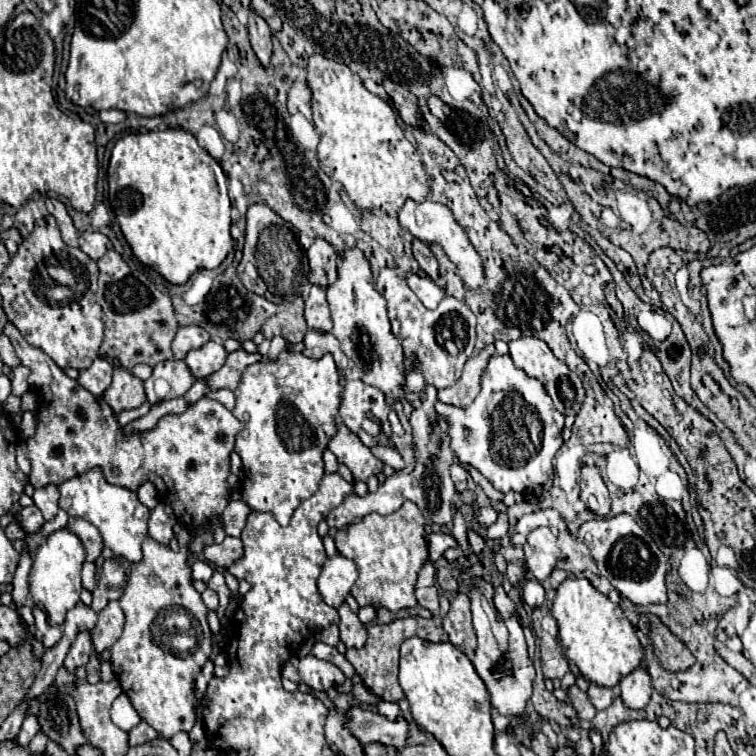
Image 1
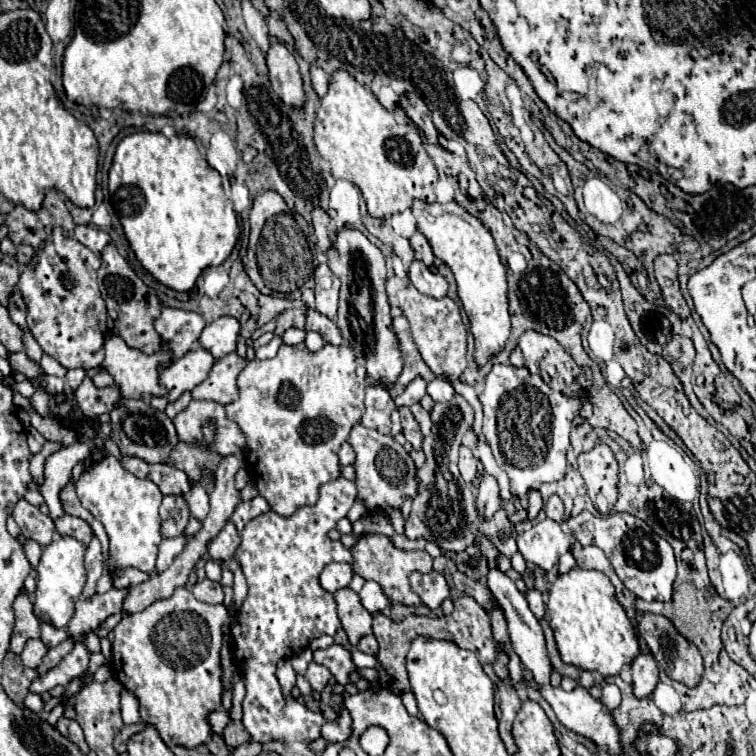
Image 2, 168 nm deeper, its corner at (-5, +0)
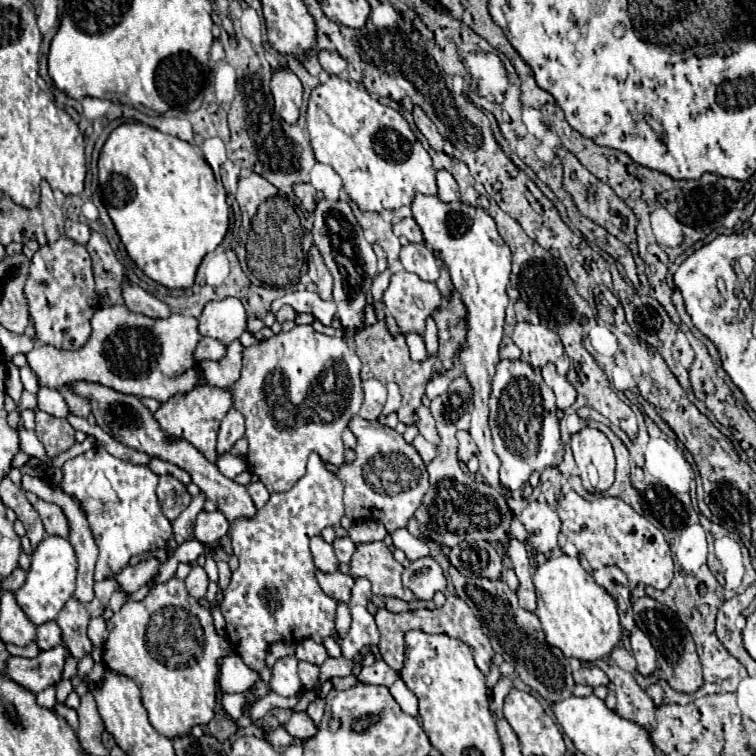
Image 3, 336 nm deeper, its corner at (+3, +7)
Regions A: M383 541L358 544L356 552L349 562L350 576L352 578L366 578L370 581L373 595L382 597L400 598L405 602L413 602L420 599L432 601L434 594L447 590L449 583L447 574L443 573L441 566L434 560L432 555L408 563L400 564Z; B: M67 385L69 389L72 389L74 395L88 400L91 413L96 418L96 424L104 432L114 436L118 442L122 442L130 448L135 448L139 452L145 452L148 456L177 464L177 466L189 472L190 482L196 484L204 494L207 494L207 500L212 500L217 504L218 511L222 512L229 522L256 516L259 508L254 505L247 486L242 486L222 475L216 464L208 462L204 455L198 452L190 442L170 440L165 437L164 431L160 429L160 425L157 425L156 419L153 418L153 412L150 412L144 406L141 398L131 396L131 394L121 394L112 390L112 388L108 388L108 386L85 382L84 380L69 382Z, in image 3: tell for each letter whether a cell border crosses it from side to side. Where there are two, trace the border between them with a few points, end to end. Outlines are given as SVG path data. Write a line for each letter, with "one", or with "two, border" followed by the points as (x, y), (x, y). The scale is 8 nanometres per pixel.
A: two, border (406, 564), (400, 579), (417, 598)
B: one

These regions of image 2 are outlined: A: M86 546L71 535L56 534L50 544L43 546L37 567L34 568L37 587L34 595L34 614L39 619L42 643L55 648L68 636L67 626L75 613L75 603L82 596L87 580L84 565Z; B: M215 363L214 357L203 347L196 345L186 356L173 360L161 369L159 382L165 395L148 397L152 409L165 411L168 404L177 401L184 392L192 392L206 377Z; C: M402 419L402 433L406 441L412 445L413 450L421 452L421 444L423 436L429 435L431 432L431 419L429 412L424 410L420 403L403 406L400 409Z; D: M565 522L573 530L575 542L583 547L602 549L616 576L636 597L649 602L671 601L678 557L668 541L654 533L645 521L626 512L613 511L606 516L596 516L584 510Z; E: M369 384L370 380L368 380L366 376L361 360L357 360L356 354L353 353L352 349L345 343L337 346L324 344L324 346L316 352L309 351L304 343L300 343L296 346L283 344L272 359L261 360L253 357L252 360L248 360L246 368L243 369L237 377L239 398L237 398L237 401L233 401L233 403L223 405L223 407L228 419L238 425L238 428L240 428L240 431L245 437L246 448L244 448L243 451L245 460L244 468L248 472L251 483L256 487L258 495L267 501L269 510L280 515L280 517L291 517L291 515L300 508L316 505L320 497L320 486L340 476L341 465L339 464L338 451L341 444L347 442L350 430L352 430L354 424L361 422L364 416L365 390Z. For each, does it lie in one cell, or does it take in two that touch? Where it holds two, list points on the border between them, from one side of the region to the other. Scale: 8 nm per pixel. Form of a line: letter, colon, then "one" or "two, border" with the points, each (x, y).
A: two, border (40, 621), (47, 621), (57, 628), (65, 629)
B: one
C: two, border (409, 407), (408, 409), (423, 435)
D: one
E: one

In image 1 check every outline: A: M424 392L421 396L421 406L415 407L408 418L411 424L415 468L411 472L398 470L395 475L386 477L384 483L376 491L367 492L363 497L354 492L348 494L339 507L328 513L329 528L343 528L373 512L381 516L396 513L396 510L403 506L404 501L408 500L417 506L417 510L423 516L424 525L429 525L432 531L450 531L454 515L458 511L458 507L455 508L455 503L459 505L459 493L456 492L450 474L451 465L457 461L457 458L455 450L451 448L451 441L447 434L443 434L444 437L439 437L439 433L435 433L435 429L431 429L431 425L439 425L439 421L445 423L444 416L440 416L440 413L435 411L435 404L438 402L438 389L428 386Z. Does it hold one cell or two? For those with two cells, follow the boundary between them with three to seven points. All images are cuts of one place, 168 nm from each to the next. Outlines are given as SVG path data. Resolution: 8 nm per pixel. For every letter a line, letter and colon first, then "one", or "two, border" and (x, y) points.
A: one

